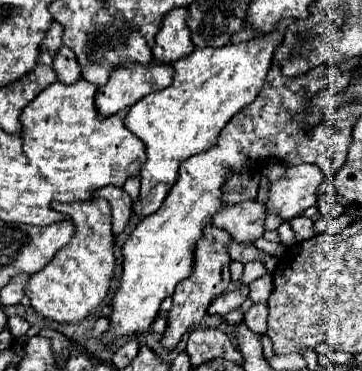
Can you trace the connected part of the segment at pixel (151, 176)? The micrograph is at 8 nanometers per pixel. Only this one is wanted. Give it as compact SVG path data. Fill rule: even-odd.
M273 31L237 45L229 43L217 49L195 49L187 57L175 61L173 83L167 89L139 99L129 109L125 125L145 143L147 149L147 163L141 171L141 197L133 205L137 215L155 213L175 185L181 161L207 151L227 121L255 101L263 89L267 71L273 65L275 47L281 41L283 35Z

